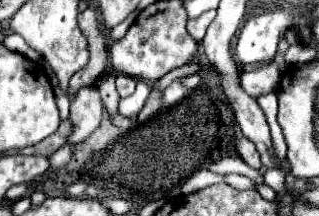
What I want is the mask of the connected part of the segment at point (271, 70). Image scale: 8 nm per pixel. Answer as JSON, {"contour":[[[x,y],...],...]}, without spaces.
{"contour":[[[274,62],[268,64],[268,66],[262,66],[262,68],[256,68],[252,72],[244,72],[240,76],[240,82],[244,86],[244,90],[248,90],[250,96],[258,98],[262,94],[270,94],[270,92],[276,92],[278,84],[280,84],[280,78],[282,74],[286,72],[286,68],[282,70],[280,66],[276,66]]]}

